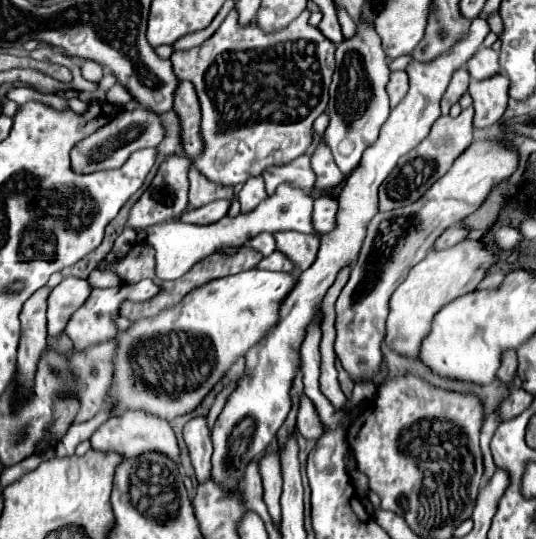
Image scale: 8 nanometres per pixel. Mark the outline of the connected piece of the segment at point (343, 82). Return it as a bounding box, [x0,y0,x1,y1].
[322,25,390,173]

